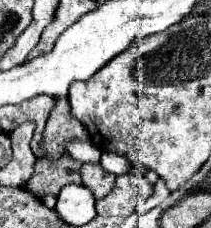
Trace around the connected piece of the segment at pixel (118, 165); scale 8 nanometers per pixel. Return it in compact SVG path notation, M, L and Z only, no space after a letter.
M104 153L100 165L102 165L104 171L110 171L114 175L122 175L130 169L130 163L126 161L126 157L120 157L120 155L114 155L114 153Z

